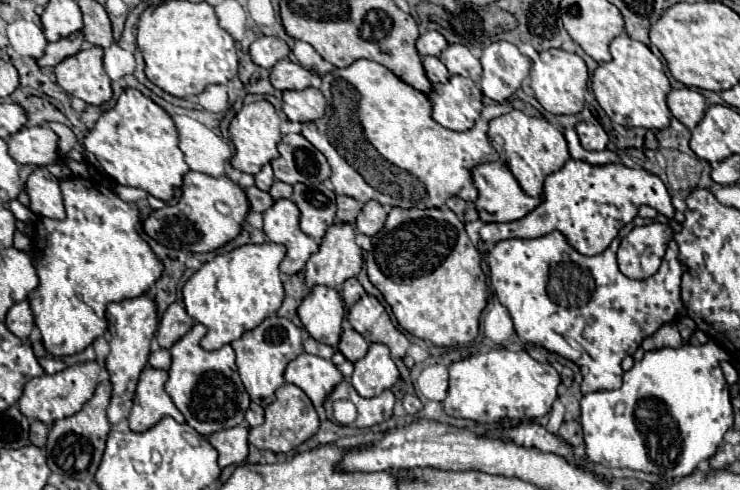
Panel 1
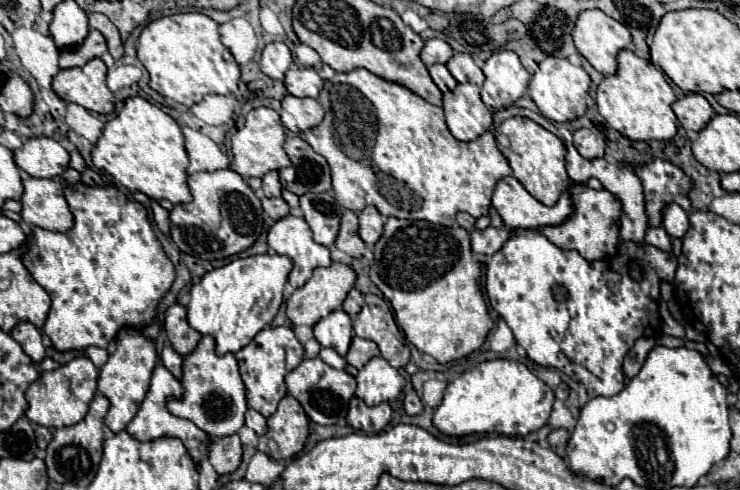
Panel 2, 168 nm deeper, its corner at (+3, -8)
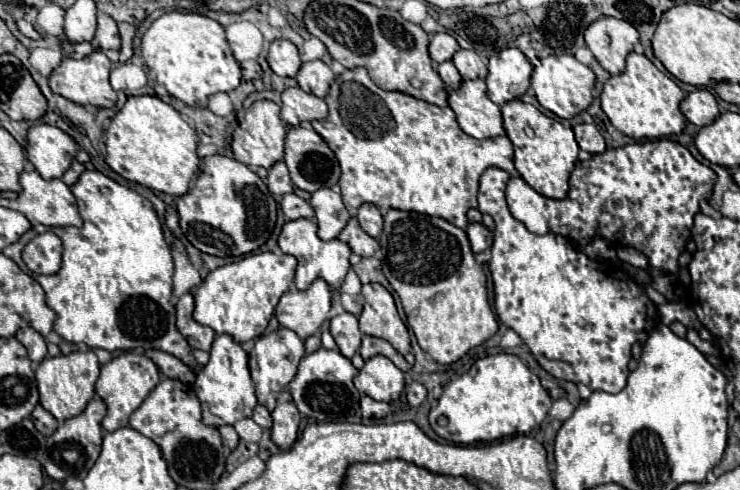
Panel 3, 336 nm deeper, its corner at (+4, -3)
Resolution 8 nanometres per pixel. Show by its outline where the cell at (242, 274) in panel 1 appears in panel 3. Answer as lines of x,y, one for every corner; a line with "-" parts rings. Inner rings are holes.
260,252
248,254
238,262
216,268
206,276
202,286
194,292
194,320
210,326
216,334
230,334
240,344
264,334
274,308
284,292
294,282
296,258
288,254

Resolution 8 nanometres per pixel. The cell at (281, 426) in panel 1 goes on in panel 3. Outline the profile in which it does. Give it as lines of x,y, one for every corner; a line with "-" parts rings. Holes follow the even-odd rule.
282,390
278,396
278,406
272,412
274,426
272,426
272,440
282,448
290,448
296,442
298,426
300,426
300,412
290,396
288,390

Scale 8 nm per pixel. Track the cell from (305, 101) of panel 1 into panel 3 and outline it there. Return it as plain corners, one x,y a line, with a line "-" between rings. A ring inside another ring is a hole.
286,88
282,92
280,116
291,126
312,120
324,120
328,116
328,106
322,98
304,92
302,88

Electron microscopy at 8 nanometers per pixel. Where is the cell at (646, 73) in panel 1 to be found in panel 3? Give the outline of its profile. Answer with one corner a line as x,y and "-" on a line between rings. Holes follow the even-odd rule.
628,54
626,70
618,76
610,76
602,88
600,102
602,110
610,122
622,134
640,140
640,138
664,138
670,134
682,134
686,128
686,118
680,112
680,102
684,100
682,88
664,72
660,72
644,54

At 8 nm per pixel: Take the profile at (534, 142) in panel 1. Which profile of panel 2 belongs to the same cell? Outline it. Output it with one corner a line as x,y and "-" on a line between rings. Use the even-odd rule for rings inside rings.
511,117
503,121
495,135
507,135
511,145
505,152
505,157
513,169
513,177
543,205
555,205
559,195
565,191
567,183
571,183
567,171
565,171
565,147
551,131
543,129
531,119
525,117

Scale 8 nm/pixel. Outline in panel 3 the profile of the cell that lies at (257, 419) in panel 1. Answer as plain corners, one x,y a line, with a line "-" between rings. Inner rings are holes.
260,404
254,408
252,420
254,420
258,426
262,426
262,428
272,428
272,416
270,416
270,412
268,412
264,406
260,406

